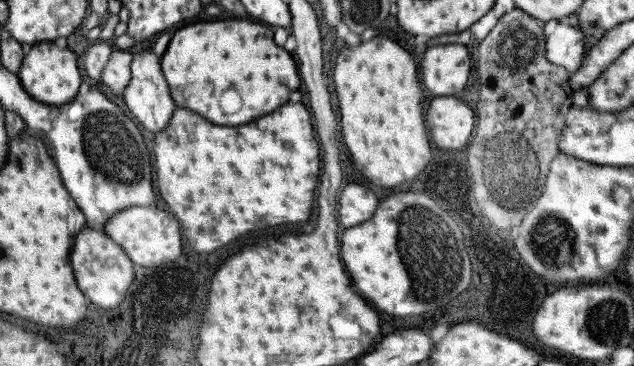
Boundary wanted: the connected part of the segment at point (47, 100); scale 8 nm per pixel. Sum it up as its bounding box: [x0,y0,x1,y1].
[18,41,81,105]

